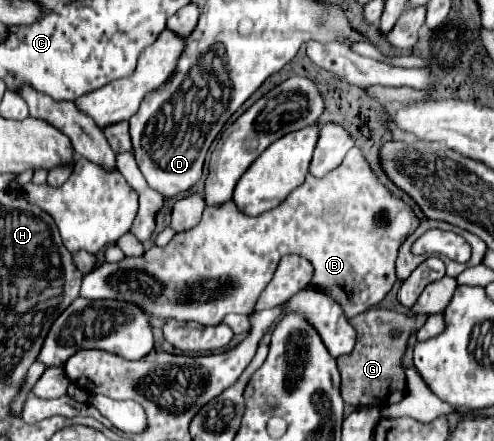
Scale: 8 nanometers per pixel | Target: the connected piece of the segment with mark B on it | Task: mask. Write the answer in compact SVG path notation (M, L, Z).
M354 147L354 149L348 151L346 159L342 161L342 165L340 165L338 169L330 171L330 173L328 173L326 177L322 177L322 179L316 179L316 177L308 175L306 181L304 181L304 185L300 185L296 191L292 191L292 193L286 197L286 201L282 201L282 203L280 203L276 209L272 209L272 211L266 211L266 213L262 213L262 215L258 215L258 217L250 217L250 215L244 215L242 211L238 211L236 205L234 205L232 201L228 201L228 203L224 203L224 205L220 205L220 207L206 207L206 209L204 209L204 215L202 215L202 219L200 219L200 223L198 223L194 229L190 229L190 231L184 231L184 233L174 235L172 241L170 241L166 247L162 247L162 249L160 249L160 247L150 247L142 257L126 257L126 259L120 261L120 263L102 263L100 267L96 267L92 273L88 273L88 275L82 279L80 297L86 297L86 299L114 299L114 301L134 303L136 307L142 307L142 311L146 311L146 315L148 315L150 319L160 317L160 319L166 319L166 321L174 319L174 321L194 321L194 323L200 323L200 325L218 325L218 323L222 323L222 319L224 319L226 315L230 315L230 313L252 315L254 305L256 305L260 293L262 293L262 291L266 289L266 285L270 283L270 277L274 275L274 271L276 271L276 267L278 267L282 255L300 255L300 257L308 259L308 261L312 263L312 267L314 267L314 275L312 275L310 285L312 285L314 289L322 291L324 295L330 295L338 305L342 305L344 315L346 315L348 319L352 319L354 315L358 315L358 313L370 309L372 305L380 303L380 301L386 297L386 293L394 287L394 283L396 283L394 263L396 263L398 247L400 247L402 241L418 227L418 223L420 223L420 221L418 221L418 217L412 213L412 209L410 209L404 201L400 201L400 199L396 199L396 197L390 195L390 191L388 191L388 189L378 181L378 177L370 171L370 167L368 167L368 163L364 161L360 149Z

